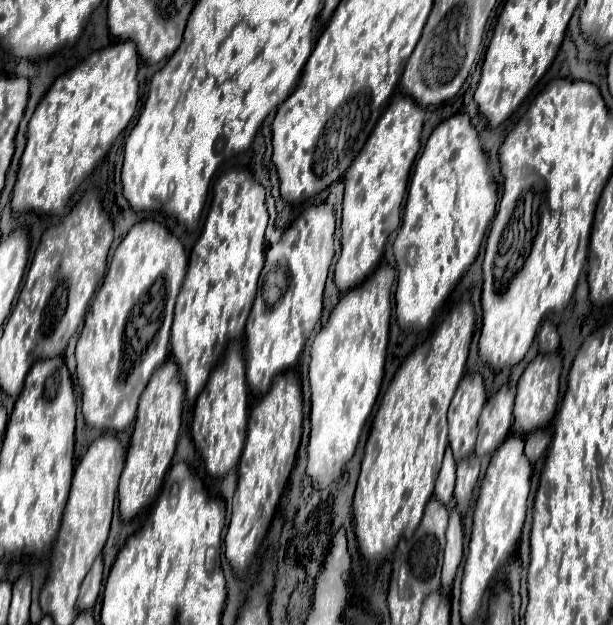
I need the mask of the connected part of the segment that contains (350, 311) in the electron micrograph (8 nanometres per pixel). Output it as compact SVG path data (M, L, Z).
M380 264L374 276L358 288L344 294L328 318L328 324L316 334L310 350L310 388L312 388L312 430L308 442L308 468L312 486L322 490L338 480L344 466L354 456L362 428L378 400L388 330L390 330L390 290L394 268Z

